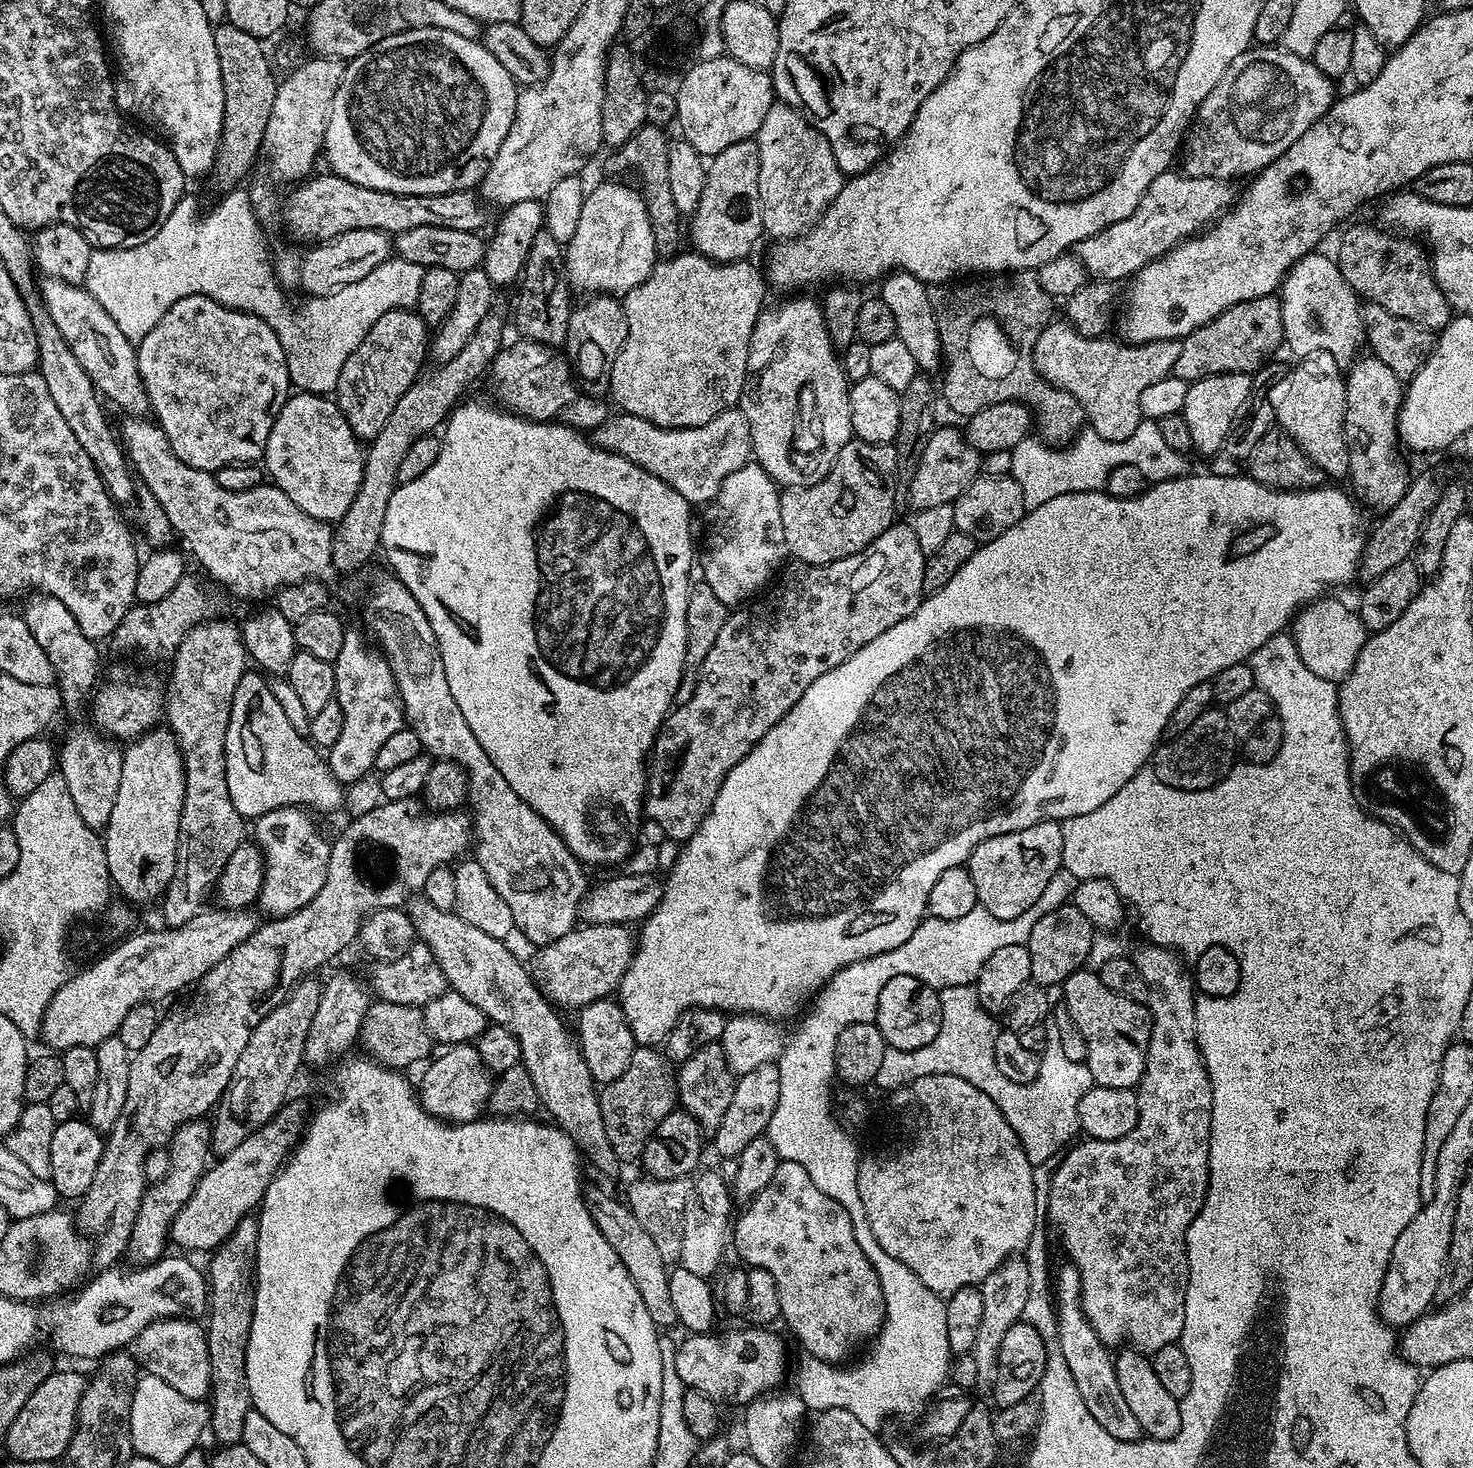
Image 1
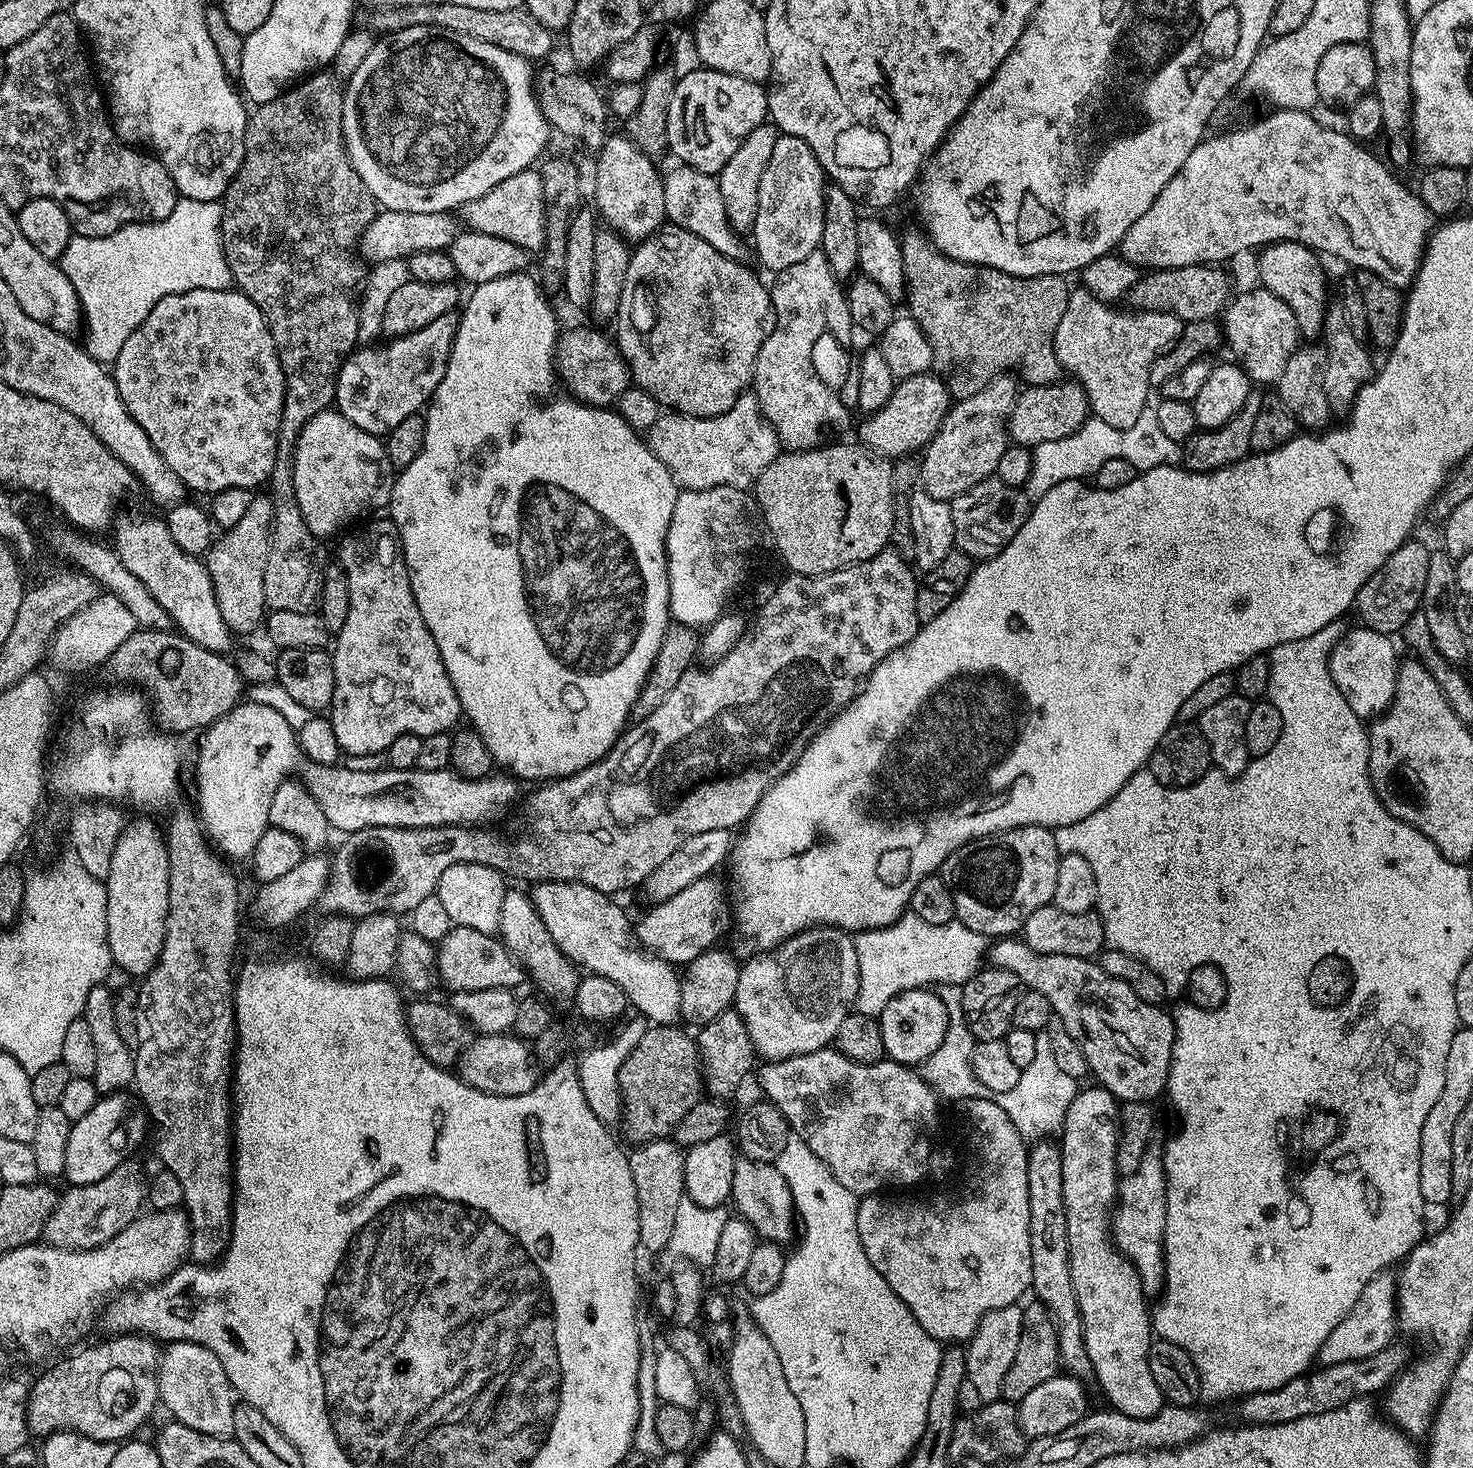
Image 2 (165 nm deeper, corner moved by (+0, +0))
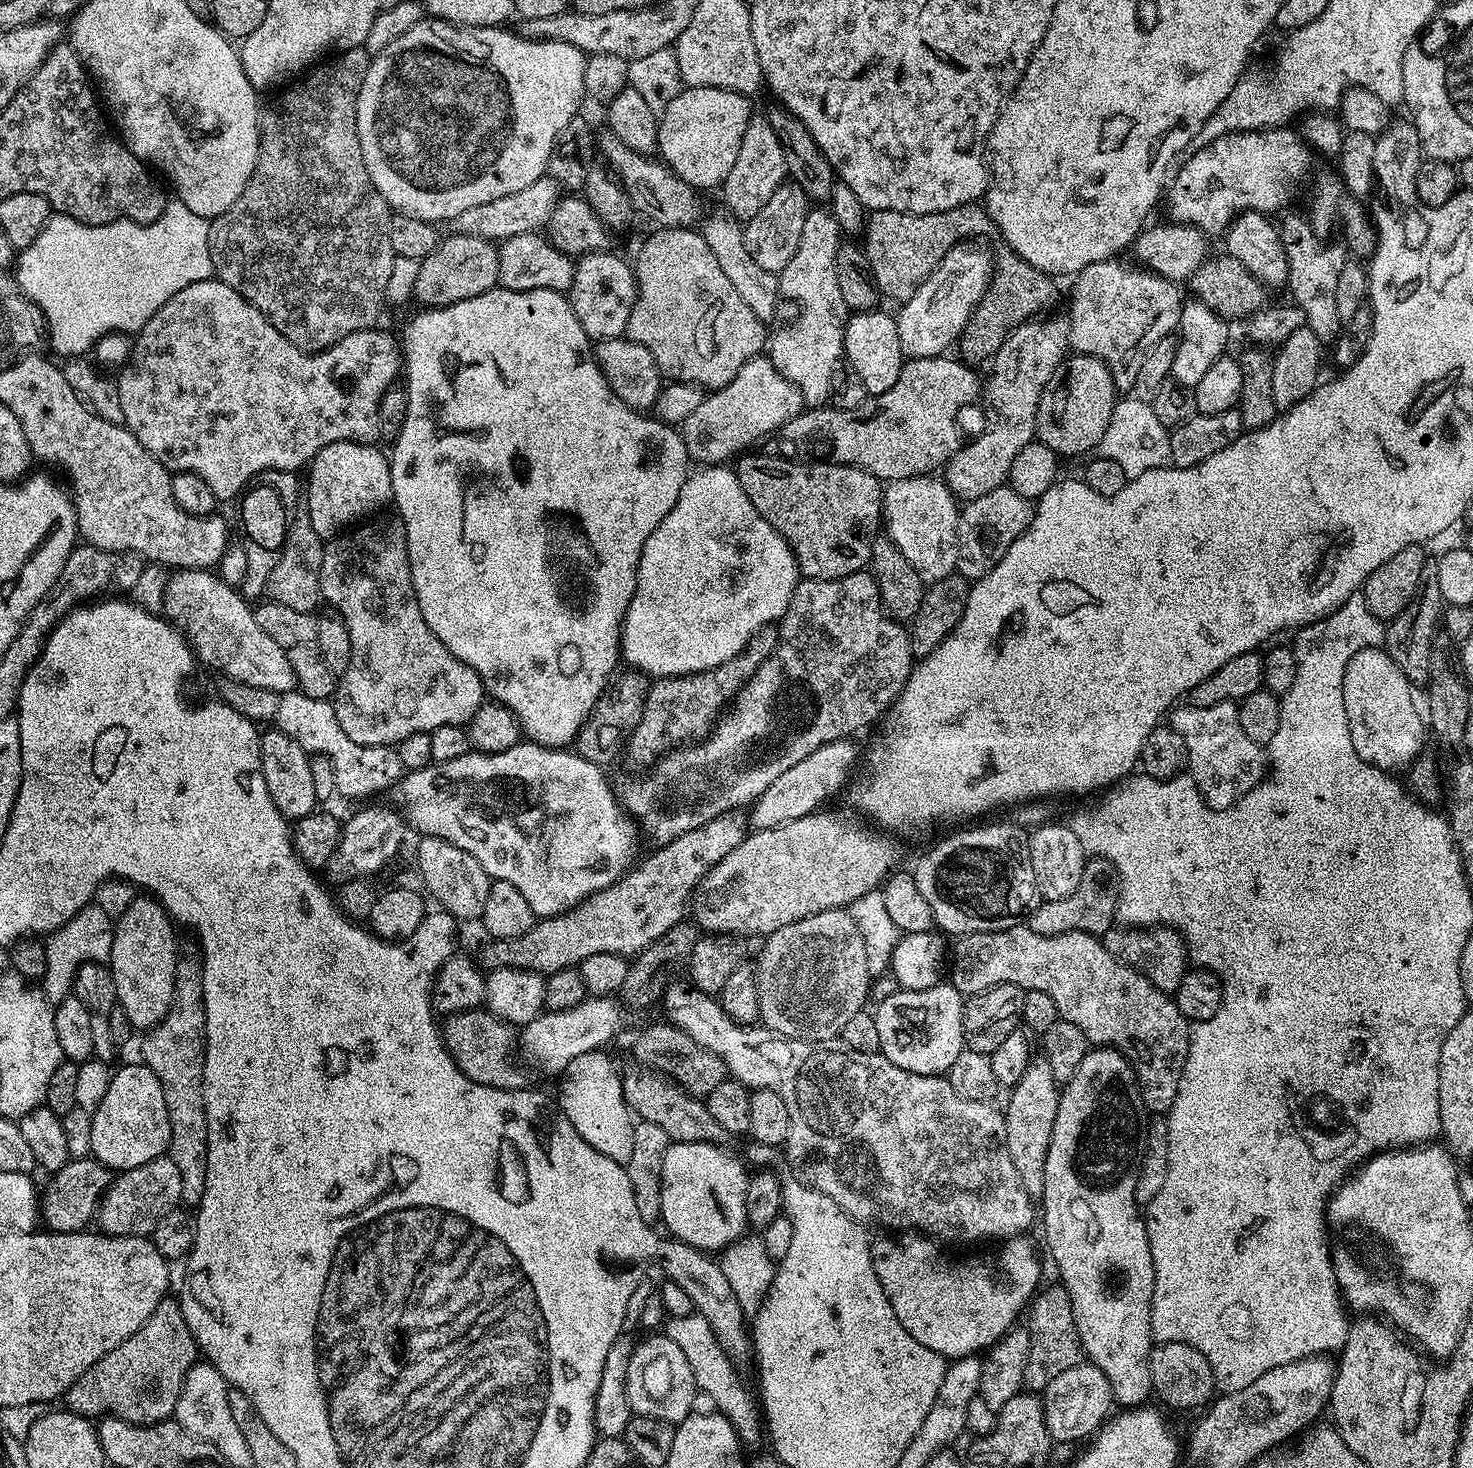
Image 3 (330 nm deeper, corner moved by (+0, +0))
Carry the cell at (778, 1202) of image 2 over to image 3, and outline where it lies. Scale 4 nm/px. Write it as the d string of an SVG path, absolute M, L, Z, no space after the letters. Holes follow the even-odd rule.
M635 1066L623 1073L624 1101L640 1120L654 1122L666 1130L669 1141L678 1143L706 1142L728 1146L734 1138L716 1119L711 1116L707 1103L699 1096L691 1096L685 1088L680 1087L671 1076L657 1072L655 1068Z

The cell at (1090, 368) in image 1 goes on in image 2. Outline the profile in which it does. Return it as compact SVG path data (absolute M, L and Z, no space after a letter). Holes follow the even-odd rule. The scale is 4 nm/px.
M1083 286L1077 287L1077 292L1076 289L1069 291L1066 314L1062 314L1062 322L1058 322L1058 330L1054 334L1054 354L1058 354L1061 369L1080 383L1082 390L1086 390L1088 407L1095 419L1115 428L1129 428L1138 422L1138 414L1149 407L1150 366L1154 358L1158 358L1175 342L1185 321L1165 312L1119 312L1116 308L1111 303L1094 298L1094 294L1090 294Z

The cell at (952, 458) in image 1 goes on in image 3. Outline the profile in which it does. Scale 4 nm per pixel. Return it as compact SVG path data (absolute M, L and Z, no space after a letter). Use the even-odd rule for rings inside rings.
M1052 315L1025 320L1023 324L1013 328L995 356L991 357L992 373L989 374L988 380L986 376L986 400L988 396L988 404L992 407L992 425L981 436L976 436L969 444L967 441L961 446L942 469L942 479L957 501L967 502L982 498L982 494L990 494L990 490L1001 487L1008 479L1010 462L1014 462L1018 450L1022 450L1022 446L1029 444L1035 437L1036 415L1040 409L1040 400L1044 396L1044 388L1050 382L1054 370L1070 352L1070 322L1067 315Z

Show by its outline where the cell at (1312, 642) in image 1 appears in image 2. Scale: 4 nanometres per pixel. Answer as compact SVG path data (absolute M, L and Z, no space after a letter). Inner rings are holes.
M1363 626L1355 627L1349 627L1336 643L1328 656L1328 665L1330 678L1338 694L1346 698L1346 703L1350 705L1350 710L1354 710L1354 714L1368 722L1383 714L1392 704L1396 693L1398 659L1396 660L1396 648L1392 645L1391 635L1375 632Z

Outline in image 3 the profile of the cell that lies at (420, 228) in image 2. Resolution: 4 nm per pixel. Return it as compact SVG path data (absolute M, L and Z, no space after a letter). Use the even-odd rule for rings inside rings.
M545 174L538 178L538 182L530 182L530 186L517 190L515 194L506 194L503 198L494 198L494 202L485 202L465 210L450 221L450 228L453 233L470 234L493 242L514 238L514 234L534 232L547 225L550 214L561 198L560 185Z

